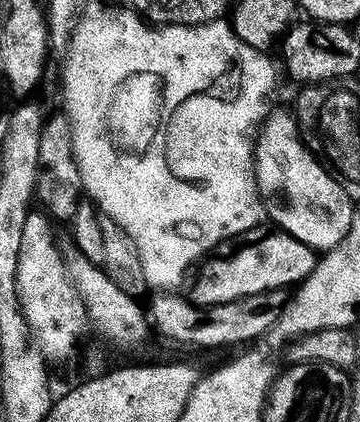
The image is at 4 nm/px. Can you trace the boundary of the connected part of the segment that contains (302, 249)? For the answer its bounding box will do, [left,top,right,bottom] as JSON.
[193,231,316,307]

